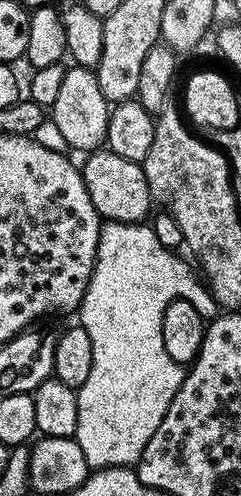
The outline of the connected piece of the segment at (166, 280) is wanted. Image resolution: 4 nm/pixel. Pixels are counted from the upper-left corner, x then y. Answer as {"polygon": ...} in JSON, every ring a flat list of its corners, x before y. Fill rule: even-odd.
{"polygon":[[107,221,99,228,99,248,95,258,93,277,89,281,89,289,85,293,83,302,77,311,77,315,83,318,80,320,85,333,89,333,89,337,93,341,93,370,89,372,85,385,77,388,77,429,73,436,77,441,77,445,81,445,81,453,85,453,85,461,88,468,131,467,138,464,145,445,149,445,149,437,153,437,157,425,161,425,161,417,165,417,165,413,169,409,177,389,183,383,184,368,177,361,173,361,173,357,169,357,169,353,165,353,165,341,161,337,161,325,163,324,165,309,168,305,175,299,184,299,200,309,214,308,216,306,215,298,211,296,206,282,196,274,192,264,190,262,187,264,185,260,178,259,175,255,178,254,172,248,161,245,161,241,157,241,154,226,144,225,143,223,113,223]]}

